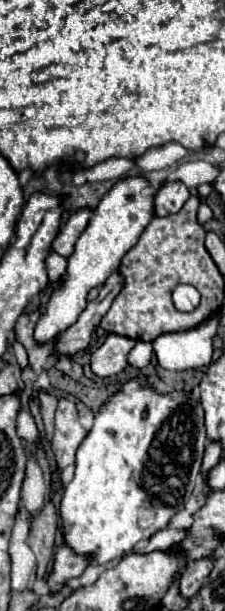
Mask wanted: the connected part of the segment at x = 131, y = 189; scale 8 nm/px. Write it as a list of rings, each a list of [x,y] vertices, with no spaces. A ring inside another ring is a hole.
[[[125,177],[117,181],[113,189],[93,209],[87,229],[81,233],[71,257],[67,259],[67,271],[61,285],[55,287],[47,301],[45,313],[35,323],[33,339],[37,345],[53,341],[59,333],[63,333],[77,321],[77,317],[87,305],[87,293],[93,287],[103,285],[109,279],[109,275],[117,271],[123,255],[139,241],[143,229],[149,225],[155,213],[153,195],[143,195],[145,187],[149,187],[149,181],[145,177]]]

